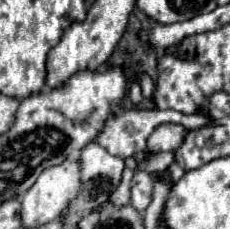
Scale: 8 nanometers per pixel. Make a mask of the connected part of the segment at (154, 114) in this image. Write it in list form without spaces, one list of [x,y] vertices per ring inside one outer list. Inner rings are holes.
[[[139,107],[129,109],[129,111],[115,109],[115,111],[107,117],[107,121],[103,123],[101,133],[95,137],[95,143],[99,143],[101,147],[105,147],[111,155],[125,159],[125,157],[131,157],[131,155],[135,155],[135,153],[145,151],[145,145],[147,145],[149,135],[151,135],[153,129],[159,127],[161,123],[179,123],[179,125],[183,125],[185,129],[195,131],[195,129],[201,129],[201,127],[209,125],[209,121],[211,121],[211,119],[209,119],[209,117],[203,117],[203,115],[183,115],[183,113],[171,111],[171,109],[169,109],[169,111],[161,111],[161,109],[139,109]]]

